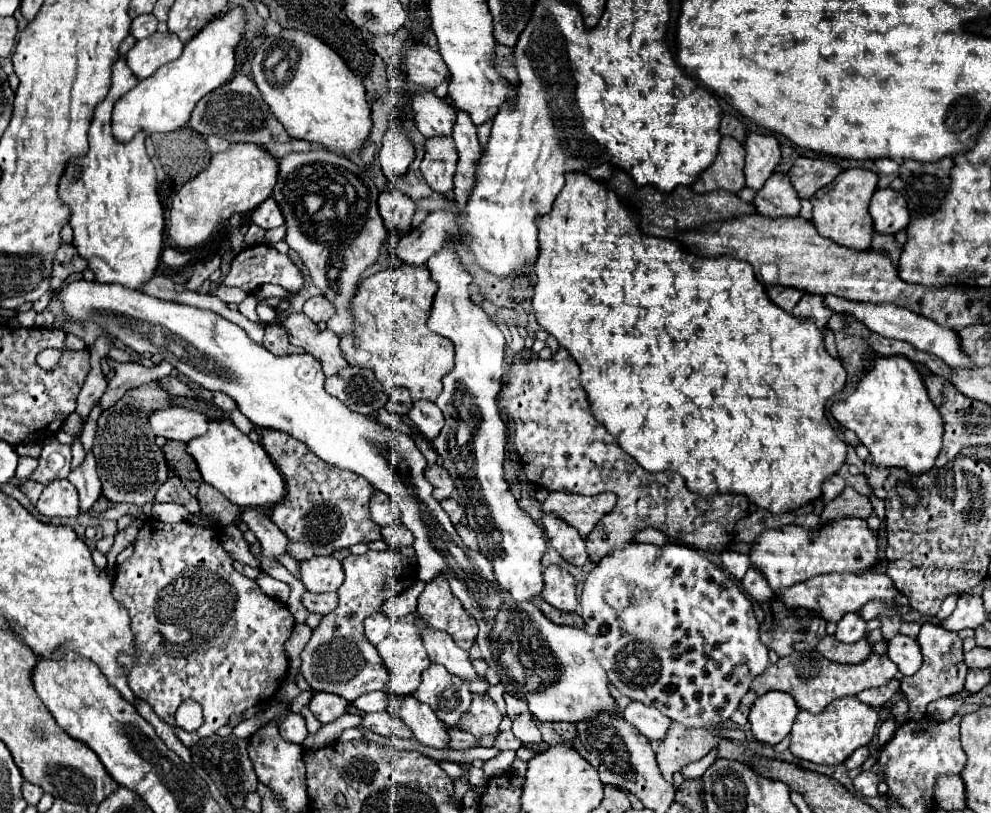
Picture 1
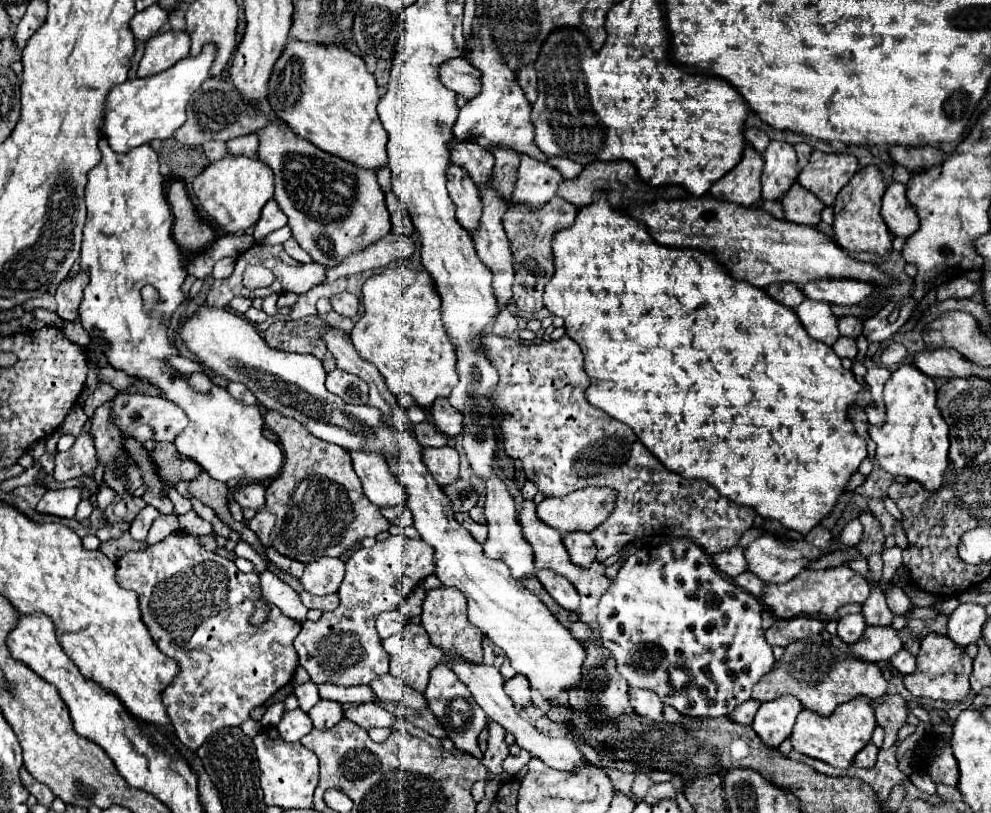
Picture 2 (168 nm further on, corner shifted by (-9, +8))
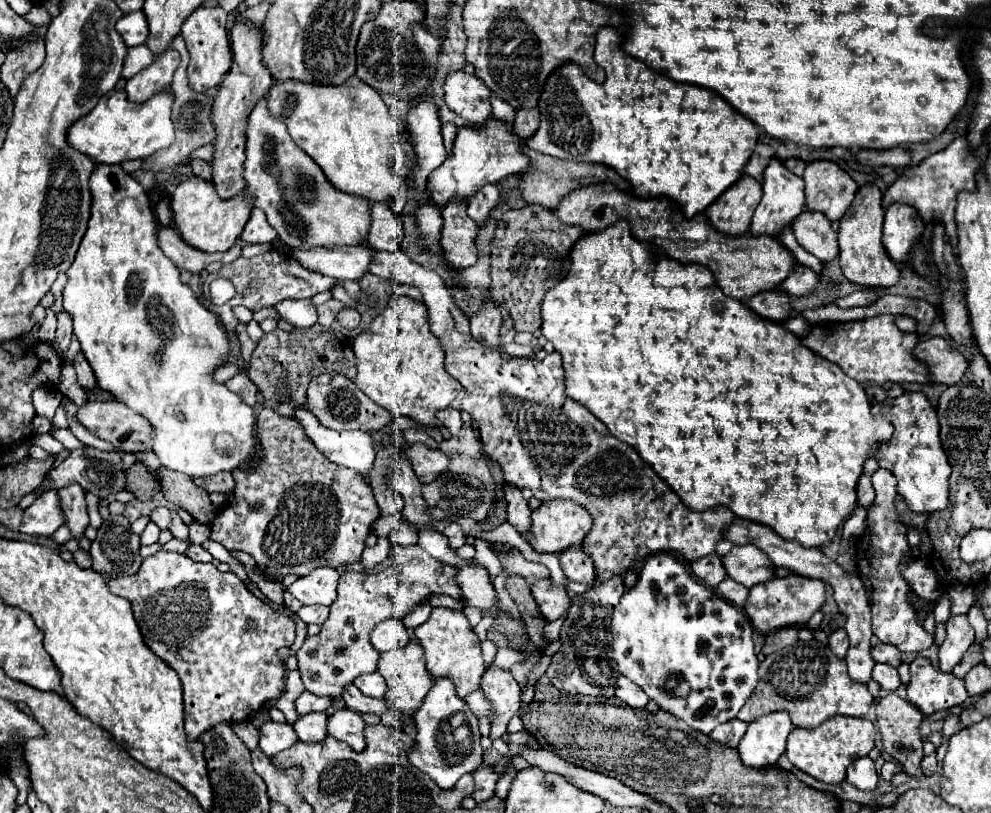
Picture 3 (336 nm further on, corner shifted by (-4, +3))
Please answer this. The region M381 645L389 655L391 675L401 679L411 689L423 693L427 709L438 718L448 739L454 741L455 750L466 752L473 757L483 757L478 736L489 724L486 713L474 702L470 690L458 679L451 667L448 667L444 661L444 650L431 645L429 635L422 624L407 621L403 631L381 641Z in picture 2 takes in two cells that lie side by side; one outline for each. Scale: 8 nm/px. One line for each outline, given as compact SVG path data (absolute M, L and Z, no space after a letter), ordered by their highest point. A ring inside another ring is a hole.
M407 621L403 631L381 641L381 645L389 655L389 672L391 675L401 679L404 684L415 689L415 691L419 691L419 693L423 693L428 686L432 668L445 660L444 650L431 645L429 635L426 634L424 627L416 621Z
M443 661L432 668L428 686L423 691L423 695L427 701L427 709L430 709L430 712L438 718L448 739L454 741L455 750L466 752L477 758L483 757L478 736L488 726L489 720L484 710L474 702L470 690L458 679L451 667L448 667L447 662Z

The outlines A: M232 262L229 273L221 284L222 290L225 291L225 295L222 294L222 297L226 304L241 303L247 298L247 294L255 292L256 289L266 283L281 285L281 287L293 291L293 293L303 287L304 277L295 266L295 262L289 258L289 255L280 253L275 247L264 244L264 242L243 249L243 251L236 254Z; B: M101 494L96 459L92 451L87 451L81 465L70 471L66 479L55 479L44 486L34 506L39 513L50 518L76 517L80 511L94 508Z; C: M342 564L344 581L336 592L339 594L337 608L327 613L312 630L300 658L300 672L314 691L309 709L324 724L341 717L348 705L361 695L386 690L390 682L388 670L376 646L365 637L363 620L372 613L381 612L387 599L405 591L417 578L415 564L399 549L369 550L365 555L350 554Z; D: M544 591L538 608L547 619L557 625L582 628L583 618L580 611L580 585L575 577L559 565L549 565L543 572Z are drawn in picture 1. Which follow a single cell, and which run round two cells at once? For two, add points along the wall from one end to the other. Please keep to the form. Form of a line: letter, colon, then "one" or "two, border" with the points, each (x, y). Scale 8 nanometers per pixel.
A: two, border (223, 287), (238, 286), (247, 293)
B: two, border (66, 479), (78, 492), (80, 510)
C: two, border (314, 692), (320, 690), (333, 692), (350, 702)
D: two, border (541, 599), (546, 600), (561, 610), (578, 612)

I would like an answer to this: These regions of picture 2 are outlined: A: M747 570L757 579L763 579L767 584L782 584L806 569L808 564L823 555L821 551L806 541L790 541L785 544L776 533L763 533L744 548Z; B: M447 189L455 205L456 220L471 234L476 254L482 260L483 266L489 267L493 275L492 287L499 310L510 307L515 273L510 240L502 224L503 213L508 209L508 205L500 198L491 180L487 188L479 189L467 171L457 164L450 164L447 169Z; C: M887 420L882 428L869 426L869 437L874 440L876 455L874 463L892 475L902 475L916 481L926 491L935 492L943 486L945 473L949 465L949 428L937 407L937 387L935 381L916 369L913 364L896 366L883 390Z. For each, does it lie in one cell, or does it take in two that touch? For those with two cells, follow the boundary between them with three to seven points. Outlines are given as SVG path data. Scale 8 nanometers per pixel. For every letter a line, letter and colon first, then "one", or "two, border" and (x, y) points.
A: one
B: two, border (480, 189), (478, 193), (482, 204), (481, 217), (478, 220), (478, 225), (470, 233)
C: one

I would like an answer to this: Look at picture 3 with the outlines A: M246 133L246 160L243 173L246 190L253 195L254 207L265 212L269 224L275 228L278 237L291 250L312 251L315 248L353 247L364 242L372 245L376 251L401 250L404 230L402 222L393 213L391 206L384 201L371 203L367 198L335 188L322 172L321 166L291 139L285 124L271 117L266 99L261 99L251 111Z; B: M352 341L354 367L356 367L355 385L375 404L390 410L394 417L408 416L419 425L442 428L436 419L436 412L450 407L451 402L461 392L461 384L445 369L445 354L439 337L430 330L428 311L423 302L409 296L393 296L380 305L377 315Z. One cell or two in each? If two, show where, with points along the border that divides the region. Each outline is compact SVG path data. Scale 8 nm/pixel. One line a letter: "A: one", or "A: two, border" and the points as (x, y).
A: two, border (371, 203), (370, 228), (365, 241)
B: one

